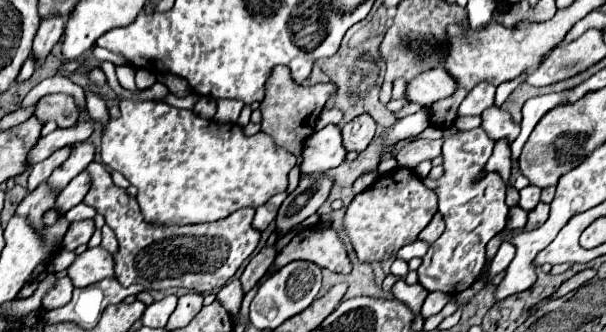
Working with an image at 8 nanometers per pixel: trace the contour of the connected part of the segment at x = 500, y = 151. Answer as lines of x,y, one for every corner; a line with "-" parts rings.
501,140
501,142
495,144
493,154
491,154
491,158
487,160
481,176
485,176
487,172
497,172
497,174
501,174
501,178
507,183
511,176
511,150
509,150
509,146
507,146
507,140

